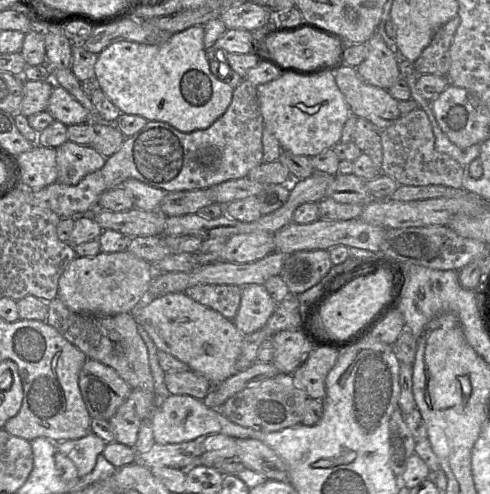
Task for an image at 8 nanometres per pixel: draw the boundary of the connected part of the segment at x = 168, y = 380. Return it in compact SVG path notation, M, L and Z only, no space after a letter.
M191 370L168 372L164 380L170 394L189 395L198 400L204 400L213 388L207 378Z

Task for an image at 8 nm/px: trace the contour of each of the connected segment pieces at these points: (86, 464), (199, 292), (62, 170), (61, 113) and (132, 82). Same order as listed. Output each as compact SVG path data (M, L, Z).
M92 432L79 439L55 443L56 451L64 454L74 463L80 477L94 469L97 456L102 454L106 446L106 443Z
M202 284L190 287L184 293L198 303L218 311L233 320L241 301L241 287L231 284Z
M71 141L56 148L57 181L64 185L77 185L85 176L101 169L106 158L91 146Z
M54 84L47 110L54 120L65 126L85 124L90 121L89 112L63 87Z
M203 25L174 33L161 45L146 45L126 40L113 42L97 55L94 80L97 89L100 89L122 114L141 116L147 121L165 122L183 133L210 127L227 110L234 90L215 77L209 69Z

